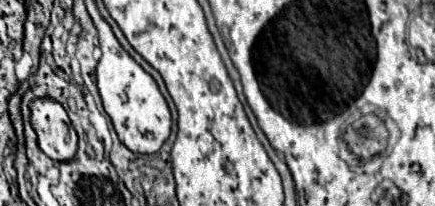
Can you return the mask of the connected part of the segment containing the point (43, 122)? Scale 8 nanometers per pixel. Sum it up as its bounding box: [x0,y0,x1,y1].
[30,99,78,161]

